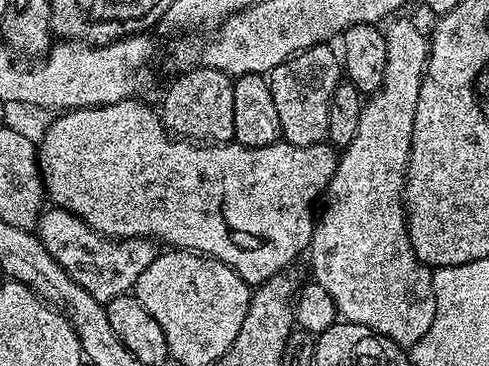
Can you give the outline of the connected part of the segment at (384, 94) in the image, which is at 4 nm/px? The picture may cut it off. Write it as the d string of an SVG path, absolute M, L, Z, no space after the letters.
M393 19L391 23L387 25L389 28L386 28L384 32L384 37L386 38L386 78L382 82L380 89L371 93L371 95L365 99L364 109L362 110L362 122L358 122L358 134L354 134L354 142L350 142L348 147L339 153L336 169L322 197L324 209L322 209L321 212L319 209L318 215L314 220L310 257L312 256L311 279L315 281L315 283L321 284L323 288L325 288L326 294L330 294L337 313L339 313L347 323L366 326L370 330L374 330L378 334L390 338L398 347L410 350L420 341L422 334L426 334L426 330L430 330L430 326L436 317L436 295L434 294L434 282L432 281L433 269L422 263L414 254L414 246L408 233L408 218L404 211L404 182L408 178L408 163L410 162L412 135L414 134L414 110L418 110L418 98L422 90L424 73L428 71L428 49L430 47L430 40L425 33L423 36L410 21L395 20L396 19Z

